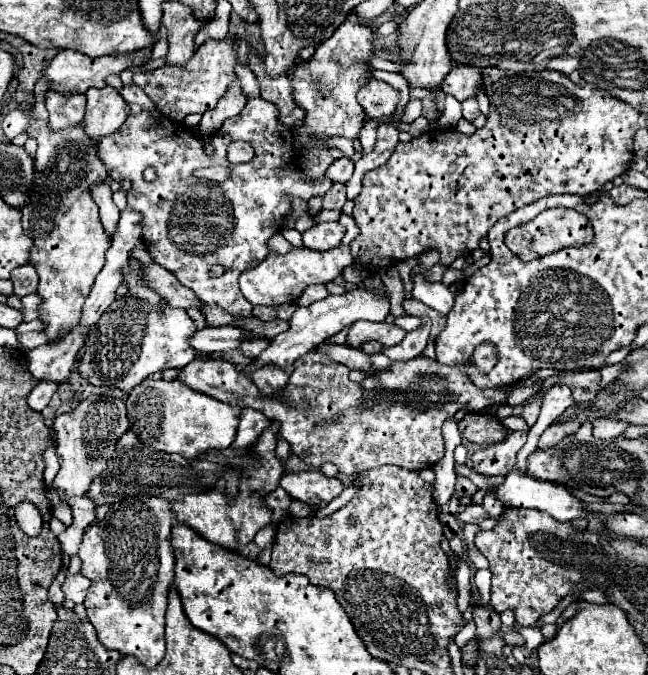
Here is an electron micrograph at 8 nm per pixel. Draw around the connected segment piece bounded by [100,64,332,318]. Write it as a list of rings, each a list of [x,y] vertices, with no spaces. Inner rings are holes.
[[[236,64],[234,74],[242,82],[248,104],[242,114],[226,120],[222,128],[212,134],[212,144],[216,148],[214,156],[204,152],[202,138],[180,122],[176,124],[162,116],[140,86],[130,84],[124,86],[120,94],[132,110],[114,134],[100,138],[100,158],[114,180],[132,180],[128,206],[144,216],[142,234],[150,256],[172,272],[182,286],[194,290],[204,304],[220,306],[230,310],[230,314],[248,318],[252,316],[252,304],[242,298],[238,288],[242,270],[258,266],[258,262],[268,256],[268,240],[284,228],[284,218],[290,212],[292,200],[324,196],[332,186],[332,180],[326,176],[316,180],[300,172],[294,130],[278,120],[278,108],[274,104],[260,98],[260,84],[248,66]],[[234,140],[244,140],[254,148],[254,158],[250,162],[228,162],[226,150]],[[218,164],[228,166],[232,172],[232,176],[222,184],[192,174],[198,168]],[[148,166],[156,170],[154,182],[142,178],[142,172]],[[212,264],[222,264],[226,274],[210,278],[208,272]]]

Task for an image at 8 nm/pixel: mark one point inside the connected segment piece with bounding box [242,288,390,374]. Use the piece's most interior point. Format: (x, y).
(308, 327)

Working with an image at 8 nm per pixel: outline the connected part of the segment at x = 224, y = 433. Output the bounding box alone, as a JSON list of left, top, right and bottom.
[126,378,238,458]

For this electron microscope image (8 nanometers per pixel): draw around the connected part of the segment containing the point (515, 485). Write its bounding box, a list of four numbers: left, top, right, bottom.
[494,472,584,522]

